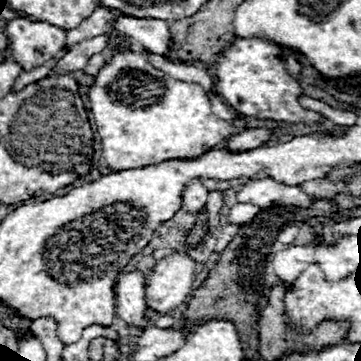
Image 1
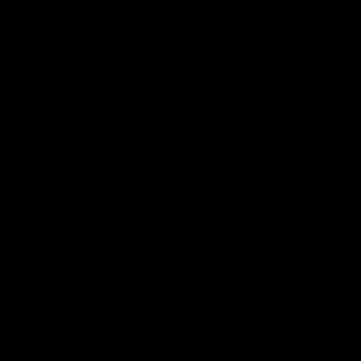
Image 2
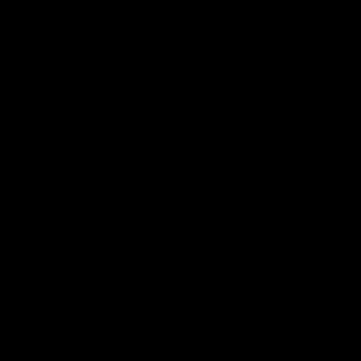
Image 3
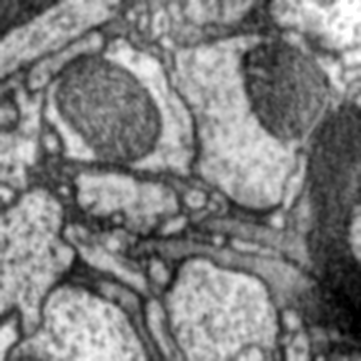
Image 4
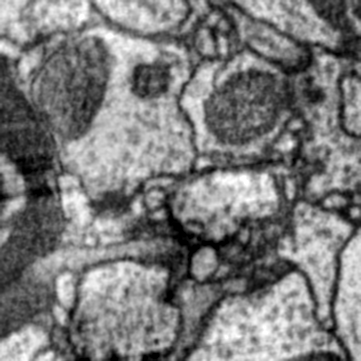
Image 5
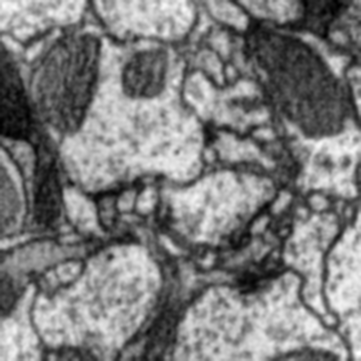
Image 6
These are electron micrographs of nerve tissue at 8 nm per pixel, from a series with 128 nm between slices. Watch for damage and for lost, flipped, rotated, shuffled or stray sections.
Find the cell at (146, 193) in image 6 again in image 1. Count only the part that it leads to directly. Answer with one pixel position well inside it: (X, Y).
(195, 197)

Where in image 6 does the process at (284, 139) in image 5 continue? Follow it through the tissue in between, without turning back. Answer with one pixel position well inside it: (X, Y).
(266, 135)

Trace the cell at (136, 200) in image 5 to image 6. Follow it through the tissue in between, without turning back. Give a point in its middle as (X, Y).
(125, 202)

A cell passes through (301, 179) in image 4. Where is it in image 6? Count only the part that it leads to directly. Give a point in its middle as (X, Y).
(103, 311)

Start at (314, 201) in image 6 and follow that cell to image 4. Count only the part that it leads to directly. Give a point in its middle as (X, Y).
(7, 195)

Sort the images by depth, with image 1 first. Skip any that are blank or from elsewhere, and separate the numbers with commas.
1, 4, 5, 6

